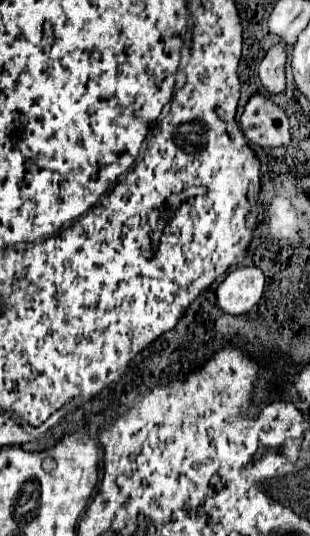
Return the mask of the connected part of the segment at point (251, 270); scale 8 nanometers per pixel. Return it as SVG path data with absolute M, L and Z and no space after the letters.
M255 266L236 268L216 290L217 305L226 314L244 314L260 300L264 292L264 274Z

